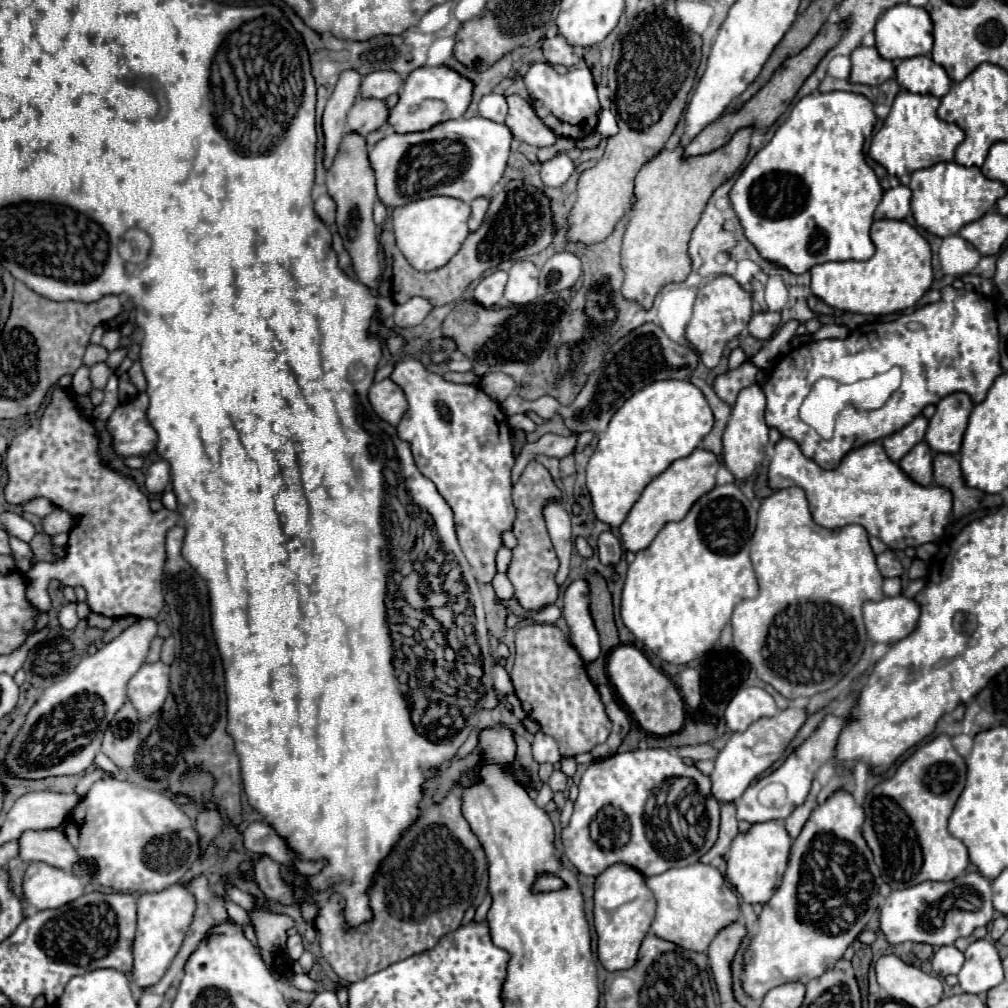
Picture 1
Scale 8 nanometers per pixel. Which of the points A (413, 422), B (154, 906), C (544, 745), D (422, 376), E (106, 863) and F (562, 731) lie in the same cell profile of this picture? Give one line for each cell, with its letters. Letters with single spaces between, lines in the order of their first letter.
A D
B
C
E
F

